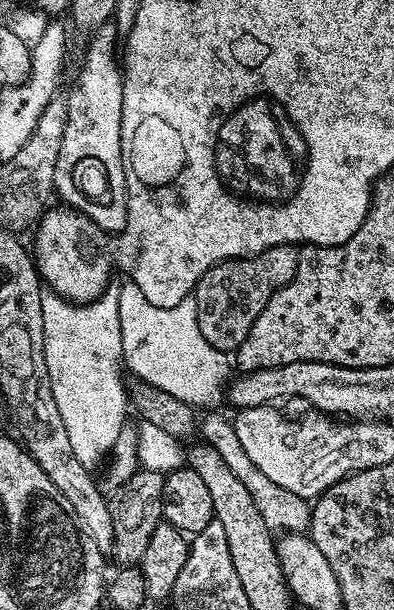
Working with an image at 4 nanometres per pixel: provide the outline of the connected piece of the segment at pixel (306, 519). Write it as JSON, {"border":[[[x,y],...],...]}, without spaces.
{"border":[[[210,413],[201,418],[199,424],[199,434],[201,438],[209,443],[210,447],[220,453],[220,457],[228,464],[228,469],[236,474],[241,482],[245,485],[248,493],[252,496],[252,501],[256,504],[256,509],[264,518],[264,523],[268,525],[271,532],[274,533],[301,533],[305,532],[310,525],[311,504],[296,493],[291,493],[288,489],[281,489],[274,481],[269,480],[264,473],[256,469],[256,465],[249,460],[244,449],[241,448],[240,441],[237,440],[233,422],[220,413]]]}

